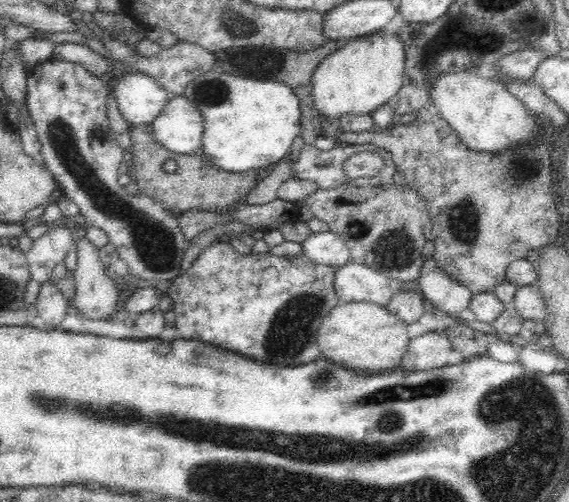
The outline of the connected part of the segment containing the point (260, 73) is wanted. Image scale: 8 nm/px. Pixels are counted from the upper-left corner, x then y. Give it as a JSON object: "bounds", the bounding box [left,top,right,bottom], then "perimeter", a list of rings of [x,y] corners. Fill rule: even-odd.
{"bounds":[213,39,343,114],"perimeter":[[[327,39],[325,44],[319,45],[312,51],[297,52],[293,50],[278,49],[270,46],[235,46],[231,48],[225,48],[225,50],[217,50],[213,52],[213,58],[217,66],[225,66],[225,72],[229,74],[235,74],[235,76],[249,76],[249,78],[263,80],[265,79],[265,70],[267,70],[267,80],[280,80],[286,82],[293,90],[295,94],[301,100],[301,108],[303,108],[303,114],[311,114],[311,82],[312,76],[319,63],[332,52],[335,52],[339,47],[343,46],[339,44],[339,40]]]}

